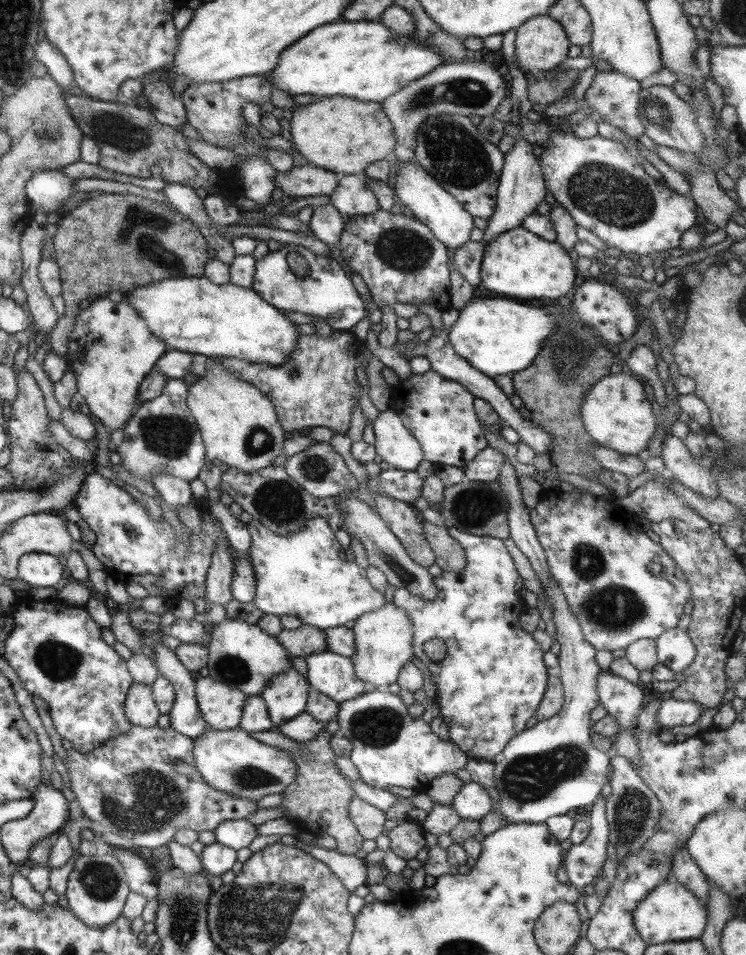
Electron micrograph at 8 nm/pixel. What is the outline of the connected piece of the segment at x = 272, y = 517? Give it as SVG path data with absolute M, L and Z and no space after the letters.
M269 465L265 468L245 473L229 467L219 476L221 491L227 492L235 504L239 504L243 512L252 519L257 519L265 528L278 535L288 535L299 531L307 519L321 517L327 521L329 528L335 534L343 551L349 548L349 535L343 528L343 512L339 508L337 496L333 498L315 498L303 490L280 465Z

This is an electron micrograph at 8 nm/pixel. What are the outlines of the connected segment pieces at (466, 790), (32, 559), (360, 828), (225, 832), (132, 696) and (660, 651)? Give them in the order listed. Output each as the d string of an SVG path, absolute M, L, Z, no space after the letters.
M476 782L462 783L450 804L453 812L463 820L479 820L492 809L485 788Z
M27 553L16 568L18 578L31 587L53 587L63 576L63 564L51 554Z
M355 794L349 800L347 811L349 811L349 820L365 840L374 840L381 834L386 819L383 811L363 802Z
M246 819L225 820L217 826L214 842L236 851L247 848L257 834L256 827Z
M131 683L127 698L123 701L123 713L129 725L142 728L156 727L160 713L155 706L150 685Z
M677 627L663 632L654 642L656 663L665 665L674 673L681 672L696 654L689 635Z

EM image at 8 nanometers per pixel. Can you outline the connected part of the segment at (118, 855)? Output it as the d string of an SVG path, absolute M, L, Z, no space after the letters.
M107 844L107 846L116 859L116 862L121 864L121 869L123 869L123 873L125 873L125 877L127 877L129 891L139 892L139 886L151 884L153 881L155 882L153 870L147 868L147 864L145 864L141 858L133 854L130 850L110 844Z

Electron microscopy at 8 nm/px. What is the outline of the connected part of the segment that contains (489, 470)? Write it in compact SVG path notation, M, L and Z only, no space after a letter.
M487 445L462 469L465 478L475 482L489 482L496 480L499 475L499 467L503 463L503 455Z

